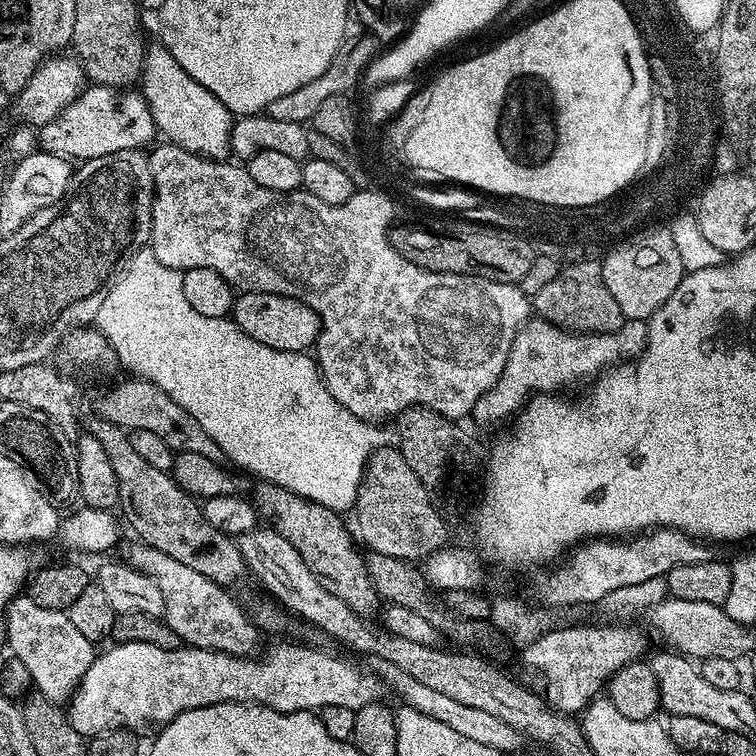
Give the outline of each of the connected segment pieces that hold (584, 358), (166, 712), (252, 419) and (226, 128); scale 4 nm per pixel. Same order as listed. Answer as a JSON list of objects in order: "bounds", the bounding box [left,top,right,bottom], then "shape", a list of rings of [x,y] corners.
[{"bounds":[471,319,648,424],"shape":[[[529,319],[527,324],[520,327],[519,334],[514,338],[514,346],[510,346],[510,354],[498,382],[486,390],[486,394],[472,407],[471,419],[476,419],[480,424],[500,424],[508,419],[511,421],[537,394],[559,393],[559,388],[567,384],[576,384],[587,376],[595,378],[609,366],[631,361],[640,355],[648,341],[648,325],[644,322],[626,322],[607,337],[608,345],[605,348],[592,340],[595,339],[560,328],[549,320]]]},{"bounds":[66,642,386,738],"shape":[[[150,642],[113,643],[111,647],[97,655],[66,704],[68,721],[86,738],[115,728],[130,728],[137,734],[143,733],[143,728],[159,730],[174,722],[178,714],[186,714],[186,710],[215,704],[264,704],[279,712],[316,712],[326,706],[358,709],[385,699],[386,685],[375,671],[367,672],[344,656],[327,656],[304,644],[276,644],[265,656],[231,656],[213,648],[191,646],[162,650],[162,646],[150,646]]]},{"bounds":[94,246,387,514],"shape":[[[145,246],[131,253],[126,267],[121,271],[116,283],[112,285],[110,294],[106,294],[102,306],[98,306],[98,314],[94,321],[96,331],[101,332],[115,350],[117,361],[121,365],[125,364],[132,371],[129,373],[133,377],[149,380],[154,382],[154,386],[166,390],[166,394],[170,394],[170,398],[174,398],[174,402],[178,402],[178,406],[182,406],[182,410],[186,410],[186,414],[190,414],[194,418],[194,422],[198,422],[198,426],[202,426],[202,430],[206,430],[206,434],[210,434],[210,438],[214,438],[214,442],[218,442],[225,457],[229,461],[232,459],[238,467],[260,476],[256,478],[261,481],[282,486],[310,502],[318,502],[335,512],[344,514],[347,513],[347,509],[348,511],[353,509],[370,455],[377,447],[376,442],[387,440],[387,434],[378,429],[381,427],[350,414],[332,397],[330,390],[324,384],[324,377],[320,375],[320,365],[308,352],[287,352],[286,350],[274,350],[270,346],[262,346],[262,342],[254,342],[254,338],[246,335],[241,328],[232,323],[231,319],[206,318],[206,314],[198,314],[198,310],[194,310],[194,306],[190,306],[190,302],[186,302],[186,290],[182,290],[183,281],[184,277],[177,269],[162,266],[162,262],[158,262],[151,247]]]},{"bounds":[142,46,232,160],"shape":[[[162,46],[149,47],[144,54],[142,69],[142,95],[150,106],[150,114],[156,123],[157,133],[165,141],[178,145],[188,152],[204,156],[208,160],[224,160],[232,147],[232,111],[206,86],[194,82],[182,66]]]}]

